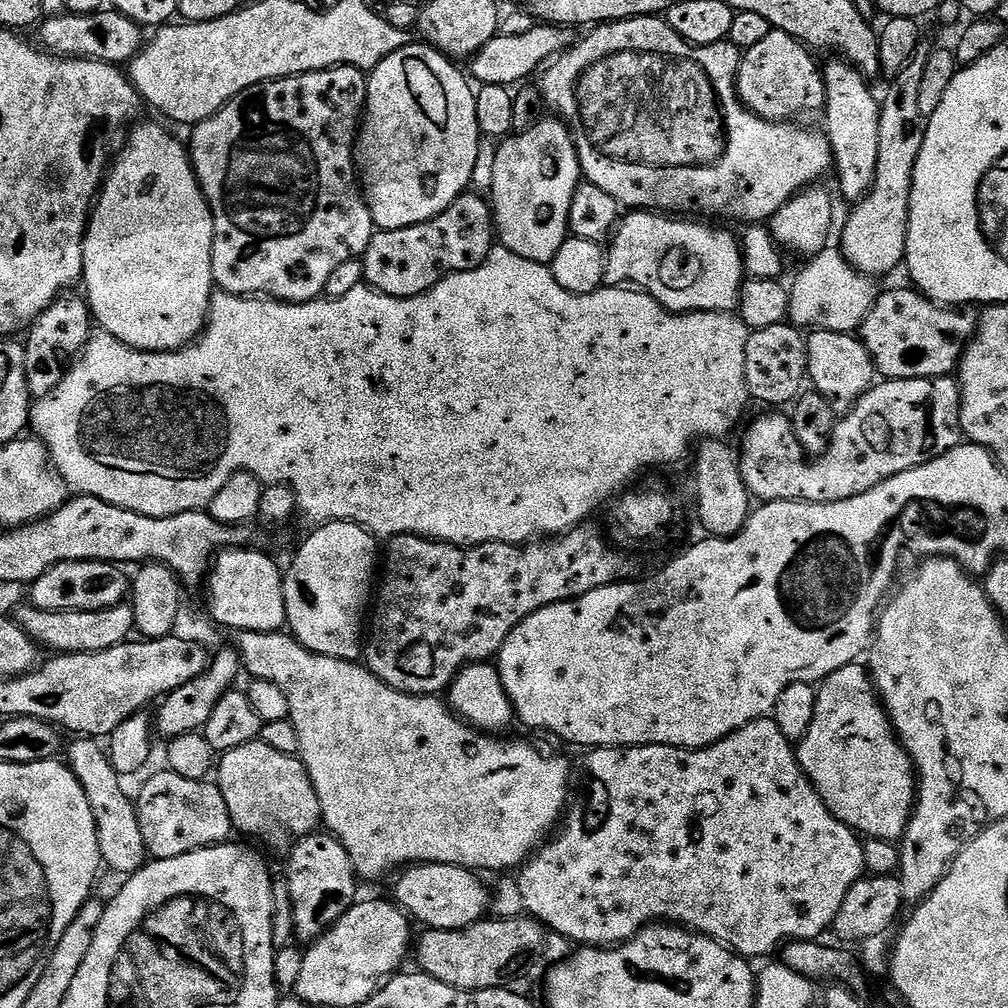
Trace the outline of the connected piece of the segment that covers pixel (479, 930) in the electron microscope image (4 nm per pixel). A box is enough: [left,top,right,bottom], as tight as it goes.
[414,915,546,992]

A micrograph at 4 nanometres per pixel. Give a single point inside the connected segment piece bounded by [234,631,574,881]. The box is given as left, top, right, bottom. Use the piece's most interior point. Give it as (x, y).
(401, 780)

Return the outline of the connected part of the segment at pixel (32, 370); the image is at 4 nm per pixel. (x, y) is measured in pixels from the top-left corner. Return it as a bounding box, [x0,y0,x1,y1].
[23,294,94,401]

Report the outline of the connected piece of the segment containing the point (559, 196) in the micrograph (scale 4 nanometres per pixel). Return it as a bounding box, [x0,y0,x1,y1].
[490,118,582,265]

